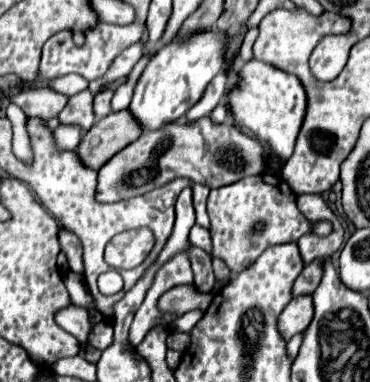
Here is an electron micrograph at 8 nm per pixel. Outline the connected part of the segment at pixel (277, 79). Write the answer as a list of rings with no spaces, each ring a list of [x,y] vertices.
[[[249,60],[239,68],[237,82],[225,92],[225,98],[235,124],[265,142],[273,156],[285,162],[293,154],[295,138],[305,114],[305,90],[295,76],[281,72],[271,64]]]

